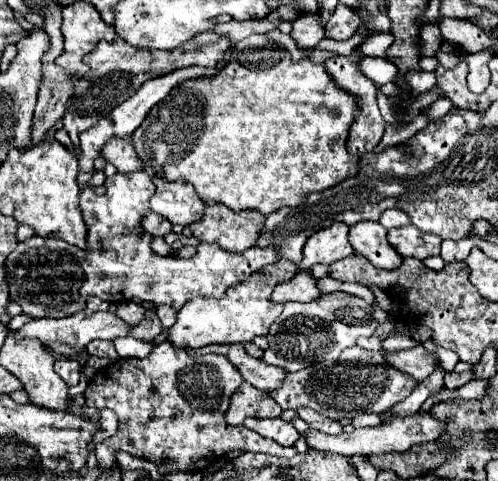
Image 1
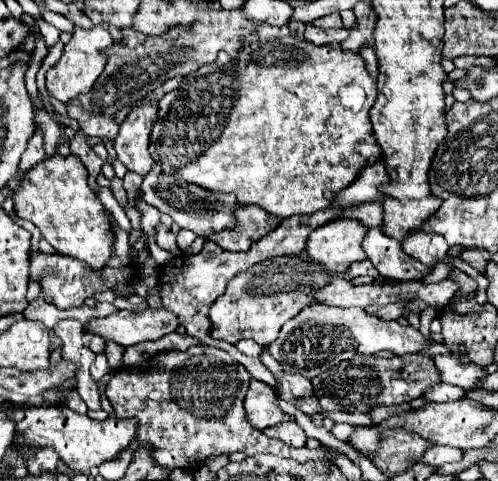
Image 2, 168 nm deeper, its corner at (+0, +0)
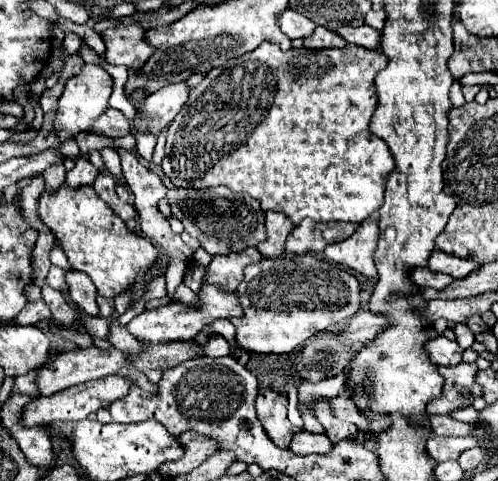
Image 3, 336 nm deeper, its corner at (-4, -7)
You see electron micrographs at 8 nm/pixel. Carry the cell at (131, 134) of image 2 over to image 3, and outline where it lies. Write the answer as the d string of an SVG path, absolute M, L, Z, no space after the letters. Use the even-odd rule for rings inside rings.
M184 81L166 85L160 91L148 95L146 105L136 113L138 133L160 135L160 131L178 115L188 95L190 95L190 89Z

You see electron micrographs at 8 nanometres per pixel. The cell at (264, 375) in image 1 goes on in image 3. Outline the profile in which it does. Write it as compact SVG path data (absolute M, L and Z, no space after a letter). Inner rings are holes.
M318 401L314 403L314 413L316 413L316 419L318 423L324 427L328 439L332 443L340 443L342 439L350 439L358 433L358 427L352 425L352 423L346 423L346 421L340 421L336 419L332 413L330 413L330 407L328 407L328 401Z

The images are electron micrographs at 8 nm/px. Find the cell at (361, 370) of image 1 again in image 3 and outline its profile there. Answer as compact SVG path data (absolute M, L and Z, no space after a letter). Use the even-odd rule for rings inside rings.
M460 363L454 367L438 367L440 375L444 377L442 397L434 399L428 405L430 415L448 415L456 409L470 407L474 399L482 397L482 387L474 383L478 365L476 363Z

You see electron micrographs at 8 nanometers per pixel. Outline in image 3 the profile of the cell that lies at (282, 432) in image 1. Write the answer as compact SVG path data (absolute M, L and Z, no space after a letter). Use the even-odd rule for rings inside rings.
M300 431L294 435L290 449L296 455L310 455L310 453L326 453L330 451L332 443L324 433L308 433L308 431Z

